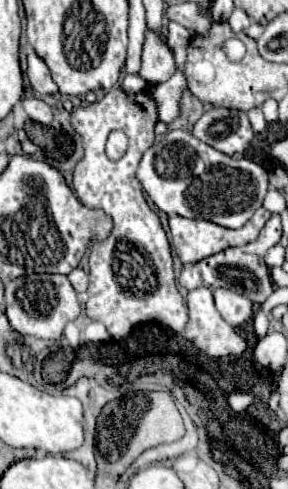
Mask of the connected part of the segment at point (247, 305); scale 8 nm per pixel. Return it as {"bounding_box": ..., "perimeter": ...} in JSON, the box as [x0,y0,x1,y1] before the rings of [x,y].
{"bounding_box":[214,288,254,328],"perimeter":[[[224,288],[214,290],[214,302],[222,318],[234,328],[248,322],[254,314],[254,304],[246,300],[246,296],[238,296],[236,292],[230,292]]]}

